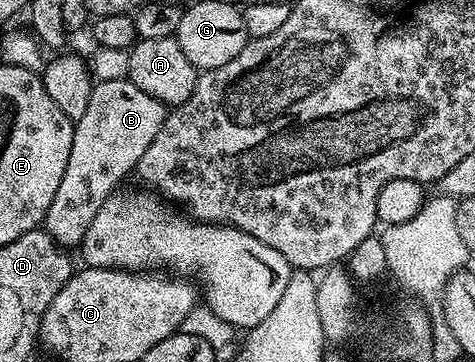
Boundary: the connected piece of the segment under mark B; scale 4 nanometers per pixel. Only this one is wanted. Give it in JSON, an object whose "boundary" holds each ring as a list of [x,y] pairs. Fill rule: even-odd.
{"boundary":[[[130,80],[96,81],[92,87],[86,115],[74,123],[74,143],[70,147],[70,159],[66,159],[66,172],[58,192],[50,202],[42,227],[58,245],[79,246],[80,240],[90,231],[98,207],[117,192],[120,180],[135,170],[146,155],[146,147],[154,143],[154,135],[162,127],[166,106],[154,95],[146,95],[134,87]]]}

